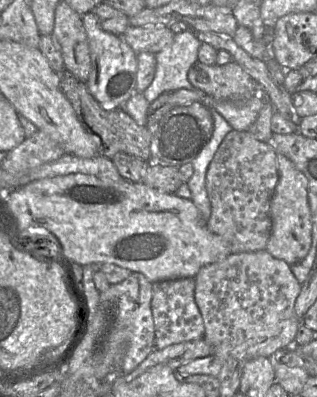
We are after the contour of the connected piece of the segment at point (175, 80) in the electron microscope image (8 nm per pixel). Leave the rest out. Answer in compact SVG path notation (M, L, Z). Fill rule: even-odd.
M187 29L175 34L172 44L155 53L155 76L143 92L149 103L164 92L174 92L181 88L196 89L187 75L189 68L198 61L201 43L195 32Z

